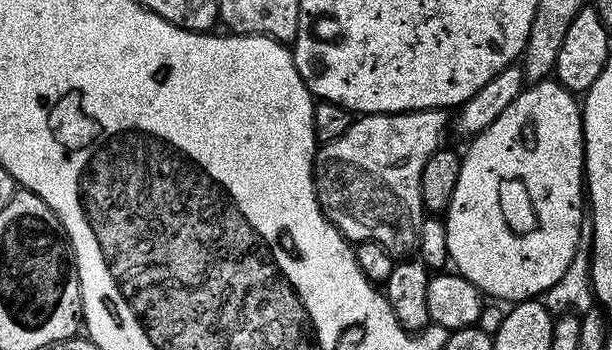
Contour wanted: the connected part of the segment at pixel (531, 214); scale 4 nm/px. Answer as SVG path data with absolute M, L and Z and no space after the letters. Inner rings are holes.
M542 80L526 85L503 112L499 112L499 120L491 124L483 132L479 132L472 139L469 151L464 151L459 168L459 184L455 184L455 196L451 196L451 204L443 221L447 228L447 248L452 265L456 273L462 274L471 284L475 284L482 295L493 300L506 298L509 304L516 304L526 300L536 299L544 295L561 279L563 272L571 264L575 252L582 245L581 242L581 221L587 218L587 194L583 189L585 177L585 124L583 121L583 110L578 99L565 86L556 80Z

